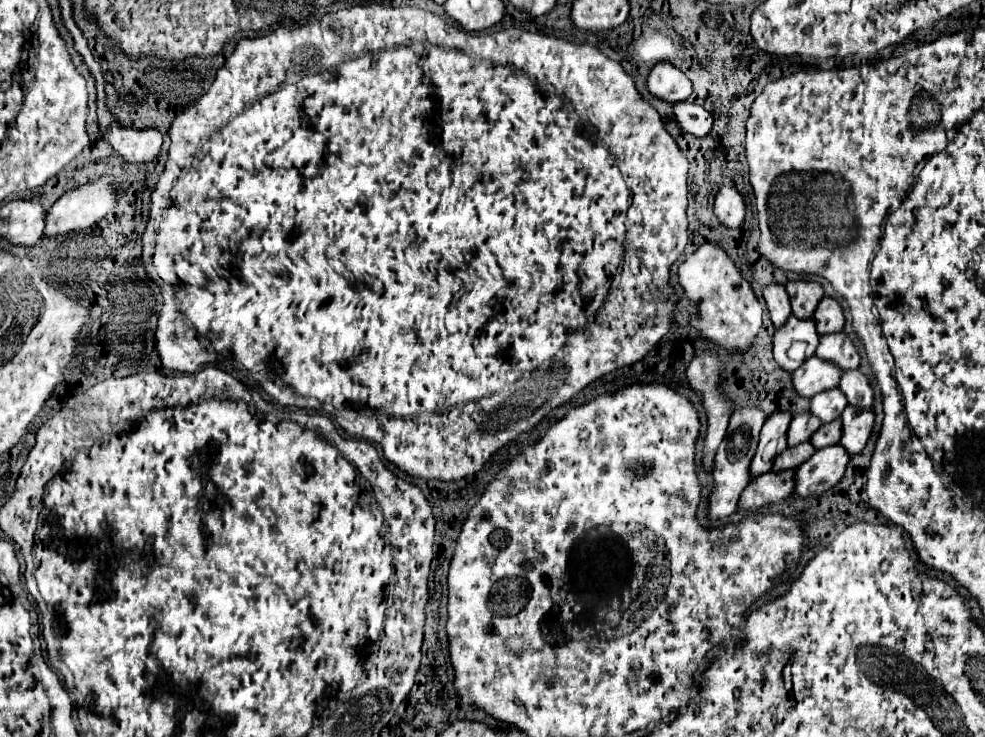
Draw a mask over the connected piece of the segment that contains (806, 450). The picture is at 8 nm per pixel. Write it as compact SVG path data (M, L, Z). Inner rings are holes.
M809 442L785 448L781 454L775 456L773 462L773 470L789 470L789 468L797 468L801 466L807 458L811 458L811 454L815 452L815 448Z

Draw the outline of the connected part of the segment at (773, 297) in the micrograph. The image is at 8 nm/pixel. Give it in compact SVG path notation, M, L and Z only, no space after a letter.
M769 284L763 288L763 298L767 302L771 320L775 328L781 328L785 320L791 316L791 306L789 306L789 294L783 284Z

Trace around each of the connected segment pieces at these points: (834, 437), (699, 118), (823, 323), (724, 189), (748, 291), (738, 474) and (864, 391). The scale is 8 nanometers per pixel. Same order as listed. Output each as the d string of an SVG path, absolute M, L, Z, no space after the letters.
M835 418L833 422L827 422L827 424L821 424L821 428L811 436L811 444L815 448L823 448L823 446L831 446L831 444L837 444L841 440L841 434L843 434L843 426L841 426L841 418Z
M677 102L675 104L675 118L685 132L699 136L699 138L707 136L713 126L711 112L707 112L703 106L691 104L691 102Z
M825 296L823 302L819 302L813 318L817 322L817 330L819 330L821 336L831 334L831 332L841 332L843 326L845 326L843 306L829 296Z
M721 186L715 196L715 214L727 228L739 228L745 218L745 202L735 186Z
M703 242L679 266L679 284L683 286L693 306L699 302L699 312L691 316L691 328L697 330L705 340L713 342L715 346L725 346L739 352L745 352L755 342L761 328L761 304L751 284L735 266L735 260L721 246Z
M743 406L733 412L733 416L729 420L727 434L715 454L715 470L713 470L715 486L713 486L713 494L711 494L711 506L709 506L709 516L713 520L725 518L737 510L739 496L745 490L745 486L751 482L749 466L755 456L755 450L759 444L759 432L761 432L765 418L767 418L767 414L757 406Z
M857 368L843 372L843 376L839 380L839 388L845 392L849 404L855 404L855 406L871 406L873 404L875 392L873 392L867 376Z

